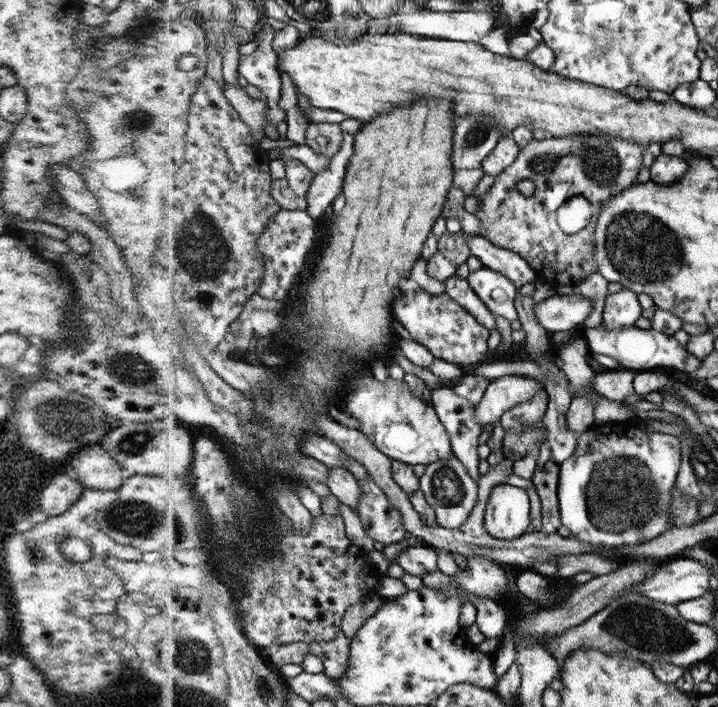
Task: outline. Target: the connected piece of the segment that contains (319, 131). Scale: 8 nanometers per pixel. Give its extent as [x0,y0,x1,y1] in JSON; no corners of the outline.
[308,123,344,158]

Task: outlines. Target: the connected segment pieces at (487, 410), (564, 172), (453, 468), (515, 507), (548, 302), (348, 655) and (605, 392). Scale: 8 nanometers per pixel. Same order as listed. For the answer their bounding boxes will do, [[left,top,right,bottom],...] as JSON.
[[473,375,543,427],[473,135,644,288],[419,454,478,529],[482,483,530,539],[536,292,594,332],[323,634,352,680],[592,369,637,403]]

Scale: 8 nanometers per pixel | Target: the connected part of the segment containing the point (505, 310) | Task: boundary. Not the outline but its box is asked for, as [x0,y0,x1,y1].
[467,267,519,322]

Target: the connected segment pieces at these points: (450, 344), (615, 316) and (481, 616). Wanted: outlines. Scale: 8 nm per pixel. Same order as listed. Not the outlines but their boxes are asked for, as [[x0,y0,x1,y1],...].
[[396,287,489,367],[602,288,642,330],[472,598,510,638]]

